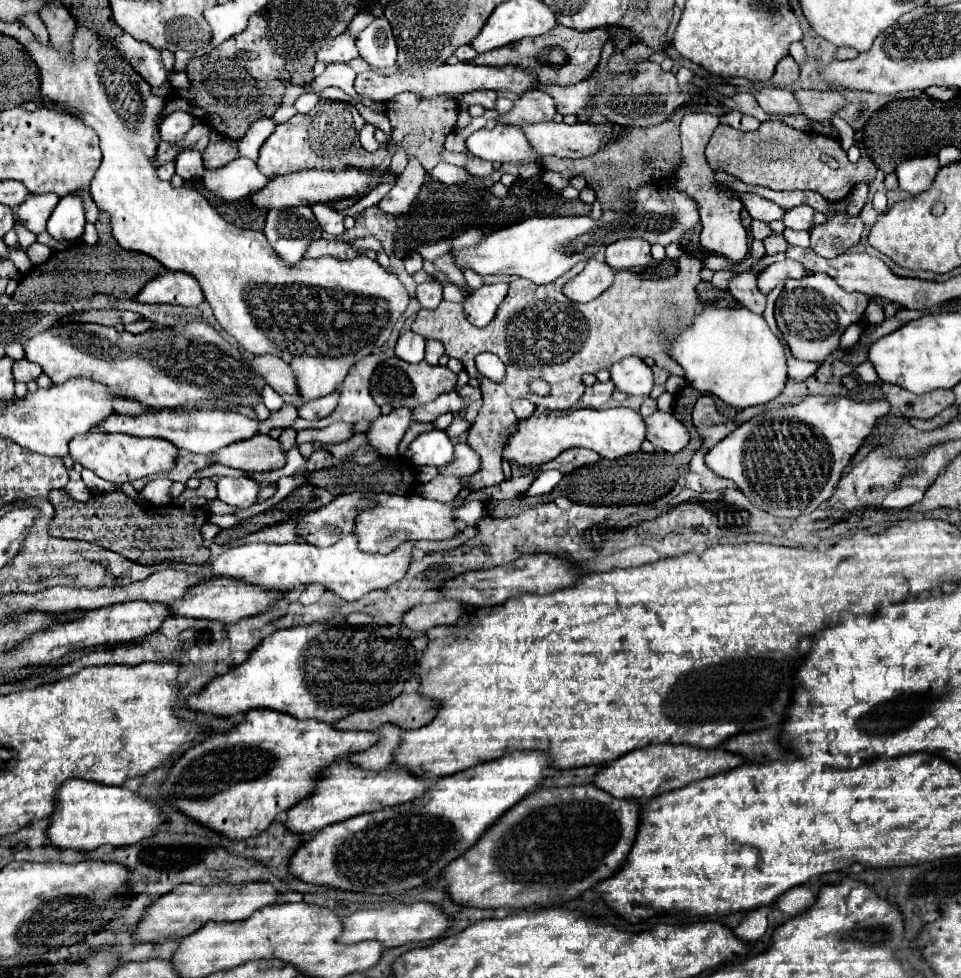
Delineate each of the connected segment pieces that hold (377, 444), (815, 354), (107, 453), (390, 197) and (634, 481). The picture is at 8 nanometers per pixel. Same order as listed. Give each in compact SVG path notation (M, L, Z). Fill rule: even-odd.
M410 408L392 410L388 416L380 416L372 422L372 428L366 432L370 444L382 456L398 456L396 446L402 440L404 432L414 424L414 416Z
M808 274L800 282L788 280L782 294L776 300L776 324L798 360L810 360L822 364L838 350L840 336L850 324L862 320L870 298L862 292L846 292L828 274Z
M86 432L78 434L70 440L70 458L84 468L92 470L96 476L110 480L110 482L130 482L136 478L152 476L164 470L170 470L176 456L178 448L170 444L168 440L160 438L136 438L128 434L106 434L106 432Z
M410 158L408 170L400 174L400 182L396 182L396 186L378 202L378 208L392 216L404 214L424 184L424 172L418 158Z
M684 388L684 392L676 394L676 404L674 404L674 416L686 416L688 418L688 430L690 430L690 442L686 448L682 448L676 454L668 454L668 452L656 452L656 454L630 454L628 458L618 458L618 460L598 460L592 466L584 466L578 468L566 476L562 476L560 484L550 492L534 498L526 498L520 495L517 499L507 500L490 500L486 505L487 514L493 518L504 518L510 516L524 516L526 510L537 504L548 503L554 501L558 496L566 496L572 502L580 502L580 504L592 504L592 506L614 506L614 504L646 504L646 502L654 502L658 498L662 498L664 494L668 494L676 482L676 478L680 476L680 472L684 468L688 468L690 458L694 456L696 450L700 450L702 442L700 436L696 434L692 422L690 422L690 406L696 402L696 390L692 388Z

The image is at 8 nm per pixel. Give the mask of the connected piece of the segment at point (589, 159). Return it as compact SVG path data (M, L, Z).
M681 107L674 112L667 120L658 126L650 126L650 128L622 128L620 134L612 140L606 142L596 154L586 156L586 158L578 158L578 160L570 160L570 158L558 158L558 156L548 156L542 160L542 166L546 170L554 170L560 172L564 178L572 178L582 174L588 182L588 186L596 192L598 200L602 202L602 206L616 206L618 202L618 192L624 190L626 186L640 186L640 184L652 184L656 180L668 180L672 178L672 174L676 172L676 162L680 160L680 131L679 126L688 107Z

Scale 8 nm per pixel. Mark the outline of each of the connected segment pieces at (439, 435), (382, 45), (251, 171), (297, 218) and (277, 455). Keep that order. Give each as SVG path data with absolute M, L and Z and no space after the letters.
M430 430L420 434L404 454L416 466L446 466L454 460L454 444L442 430Z
M376 18L366 30L362 30L356 46L360 56L374 68L396 64L396 40L386 18Z
M238 156L236 160L232 160L228 166L220 170L214 170L214 172L206 170L204 174L204 186L212 194L228 202L252 196L254 192L264 188L268 180L270 178L258 170L256 162L242 156Z
M296 206L270 210L264 234L284 262L296 264L304 258L308 246L322 236L322 228L310 206Z
M256 434L254 438L234 442L212 454L216 464L236 468L242 472L266 472L278 470L286 464L284 452L278 440L268 434Z

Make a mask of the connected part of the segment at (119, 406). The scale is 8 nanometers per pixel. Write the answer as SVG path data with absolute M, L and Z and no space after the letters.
M120 399L120 402L115 402L114 410L119 414L129 416L139 416L148 411L141 403L128 399Z

